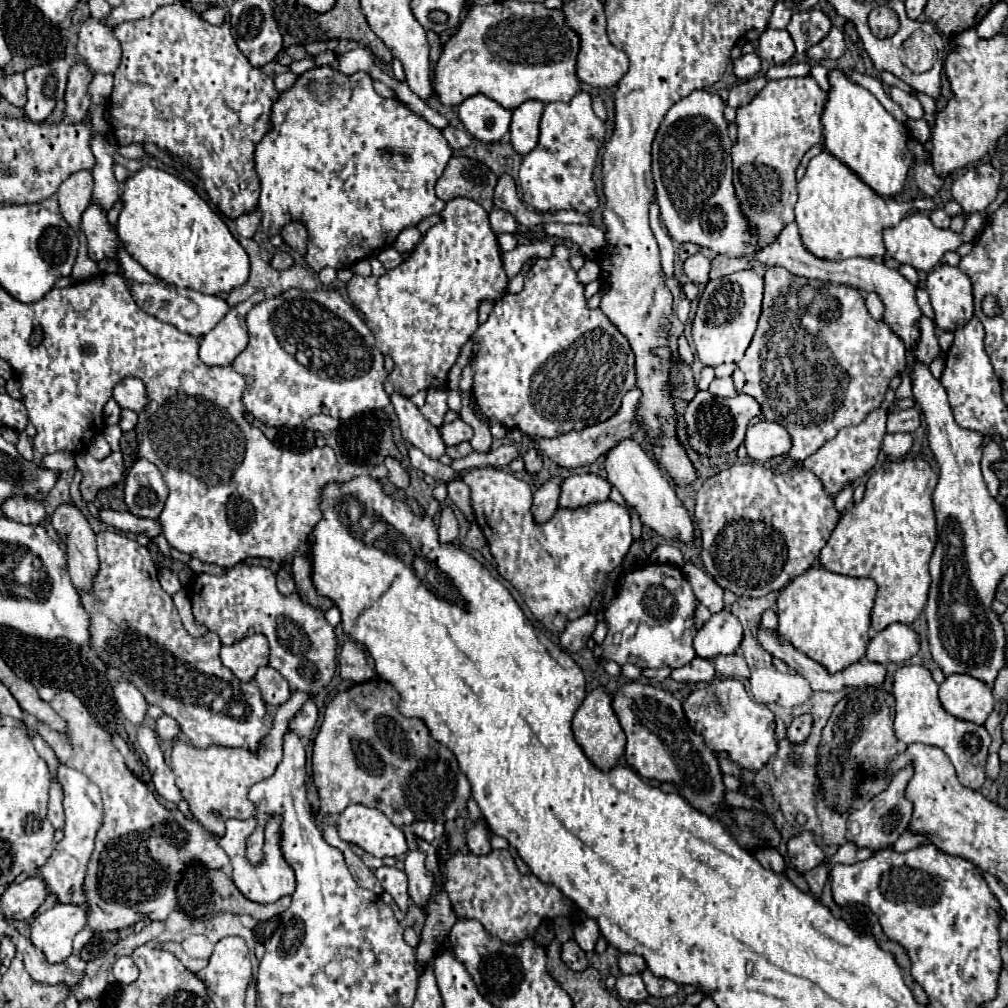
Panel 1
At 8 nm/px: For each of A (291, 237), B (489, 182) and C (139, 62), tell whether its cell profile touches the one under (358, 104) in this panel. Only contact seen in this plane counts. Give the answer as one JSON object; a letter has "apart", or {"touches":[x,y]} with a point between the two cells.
{"A":{"touches":[306,230]},"B":{"touches":[438,178]},"C":{"touches":[256,145]}}

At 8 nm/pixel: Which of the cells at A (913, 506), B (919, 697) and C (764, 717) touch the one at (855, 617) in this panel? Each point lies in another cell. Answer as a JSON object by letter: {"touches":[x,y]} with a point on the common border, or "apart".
{"A":{"touches":[858,576]},"B":"apart","C":"apart"}

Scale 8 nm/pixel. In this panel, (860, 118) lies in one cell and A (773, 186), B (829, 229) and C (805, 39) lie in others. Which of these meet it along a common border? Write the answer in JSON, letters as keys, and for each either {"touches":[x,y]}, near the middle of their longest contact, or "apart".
{"A":{"touches":[820,117]},"B":{"touches":[856,174]},"C":"apart"}

